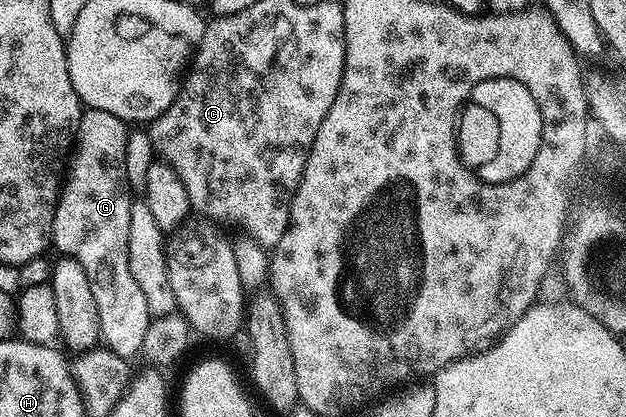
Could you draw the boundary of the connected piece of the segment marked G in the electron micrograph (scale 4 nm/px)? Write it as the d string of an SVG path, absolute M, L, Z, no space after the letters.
M89 108L83 109L82 115L80 116L80 128L78 129L78 135L74 137L74 149L68 159L68 169L64 174L64 181L62 184L62 191L58 193L58 203L56 204L56 216L52 220L52 246L53 249L58 249L57 252L61 257L64 258L74 258L80 264L80 268L84 268L84 273L88 276L88 284L92 288L92 297L96 300L96 313L100 315L100 332L102 333L101 341L104 343L105 349L111 350L112 352L116 352L116 356L120 356L121 358L125 358L127 360L133 359L133 354L136 356L142 354L142 345L144 344L144 336L148 333L148 324L151 320L151 314L148 312L148 304L144 301L144 291L141 290L140 284L136 284L136 279L132 276L132 268L128 264L128 228L132 224L132 189L128 182L128 175L125 171L125 149L128 143L128 136L130 134L130 130L128 129L127 123L121 122L119 118L116 116L112 116L112 112L100 112L99 110L91 110Z

